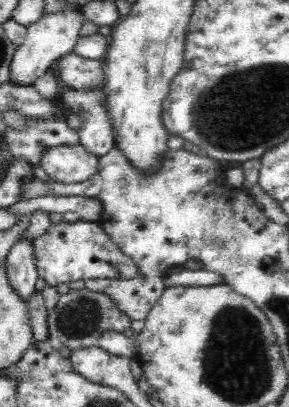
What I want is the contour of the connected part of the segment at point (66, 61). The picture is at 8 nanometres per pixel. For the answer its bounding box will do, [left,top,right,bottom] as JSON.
[55,53,112,128]

